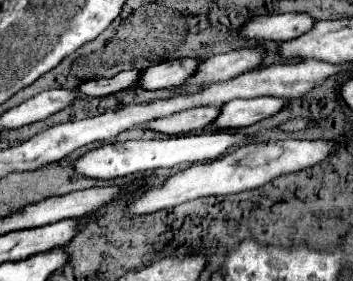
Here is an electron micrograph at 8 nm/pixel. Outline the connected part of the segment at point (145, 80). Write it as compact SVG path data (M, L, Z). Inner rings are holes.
M175 59L165 61L159 65L151 65L143 69L143 73L137 79L135 89L169 89L179 87L187 77L191 77L193 69L197 69L197 59Z

